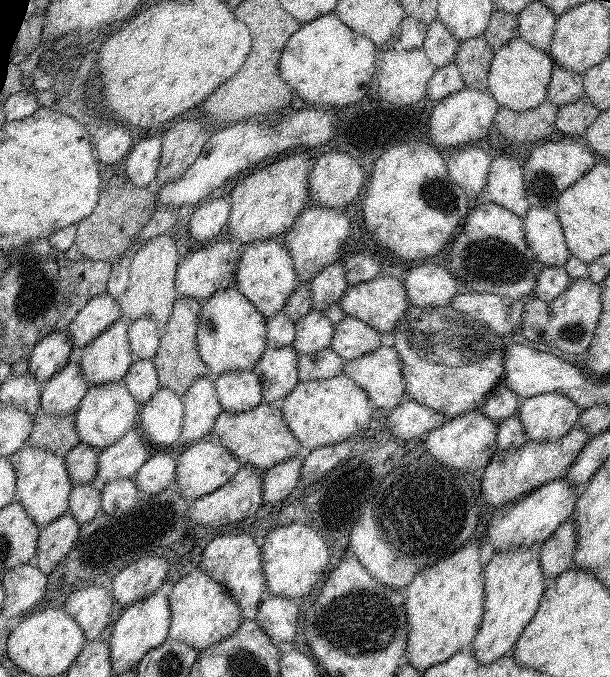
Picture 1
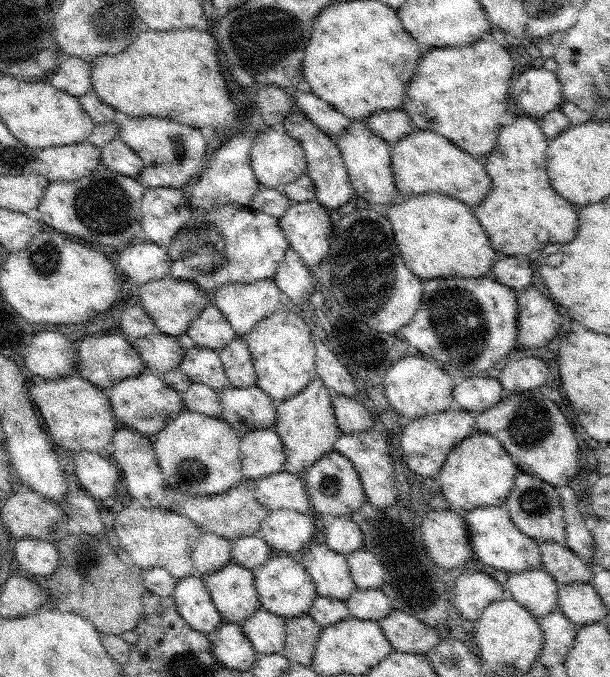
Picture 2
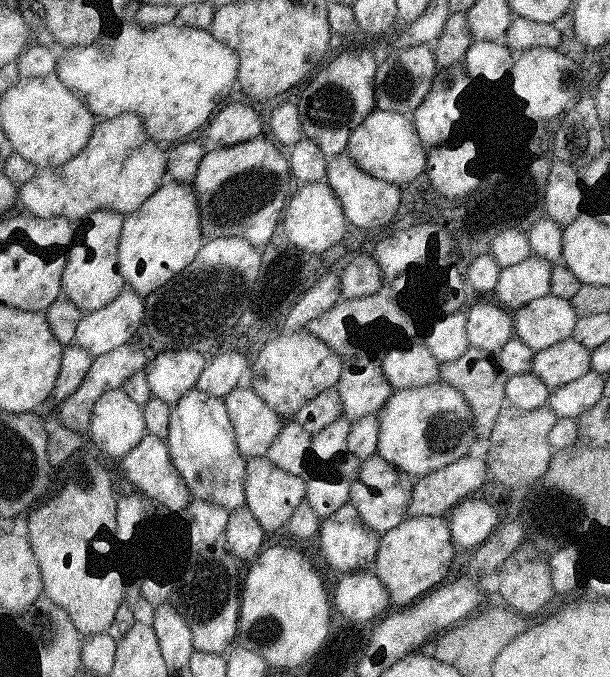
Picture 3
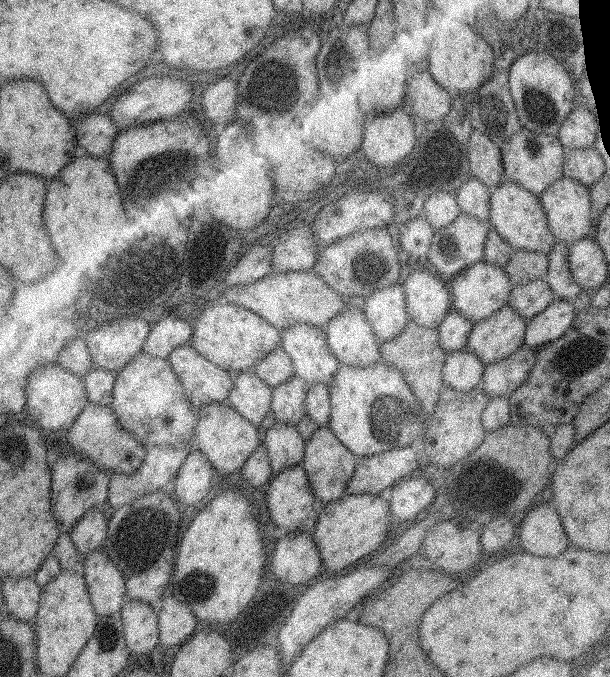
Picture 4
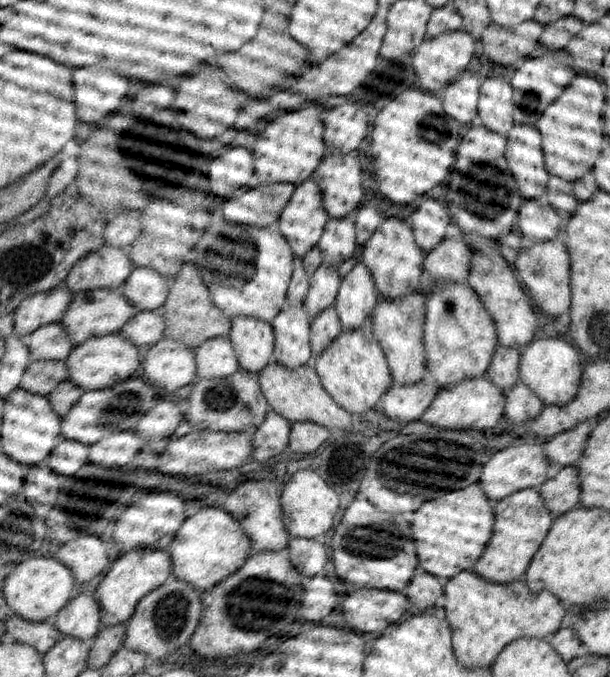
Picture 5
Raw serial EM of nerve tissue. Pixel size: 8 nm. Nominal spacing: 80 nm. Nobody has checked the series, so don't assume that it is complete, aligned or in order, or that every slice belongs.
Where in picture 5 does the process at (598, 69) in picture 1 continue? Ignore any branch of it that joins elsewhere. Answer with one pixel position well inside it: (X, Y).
(592, 1)

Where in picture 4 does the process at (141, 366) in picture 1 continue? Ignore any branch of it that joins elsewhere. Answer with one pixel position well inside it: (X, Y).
(453, 331)

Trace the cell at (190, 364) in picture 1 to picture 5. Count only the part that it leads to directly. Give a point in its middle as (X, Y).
(193, 319)

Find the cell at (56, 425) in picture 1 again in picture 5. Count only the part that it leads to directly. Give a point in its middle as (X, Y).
(41, 377)

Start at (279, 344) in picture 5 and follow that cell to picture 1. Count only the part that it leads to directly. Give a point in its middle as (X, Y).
(277, 373)

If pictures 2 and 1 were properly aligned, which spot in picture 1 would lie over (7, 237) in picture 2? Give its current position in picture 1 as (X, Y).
(460, 166)

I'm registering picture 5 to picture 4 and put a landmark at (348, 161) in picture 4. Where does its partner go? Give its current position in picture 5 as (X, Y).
(208, 501)

